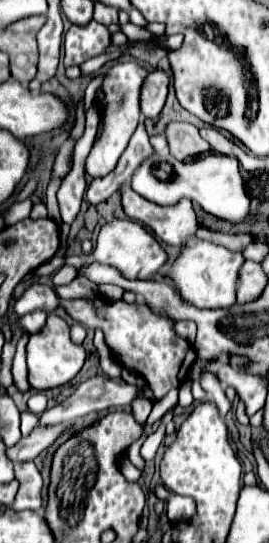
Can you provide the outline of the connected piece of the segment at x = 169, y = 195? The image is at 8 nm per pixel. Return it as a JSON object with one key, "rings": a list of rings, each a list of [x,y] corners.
{"rings":[[[160,153],[148,157],[148,161],[144,161],[144,165],[140,165],[140,169],[132,175],[130,187],[144,199],[158,205],[176,205],[180,199],[190,199],[198,203],[206,213],[230,223],[242,223],[250,217],[250,199],[244,187],[244,179],[240,175],[238,161],[234,157],[226,157],[222,153],[210,153],[200,155],[190,163],[176,161],[174,157],[162,157],[162,163],[172,165],[174,179],[162,181],[156,177],[154,169],[160,167]]]}

